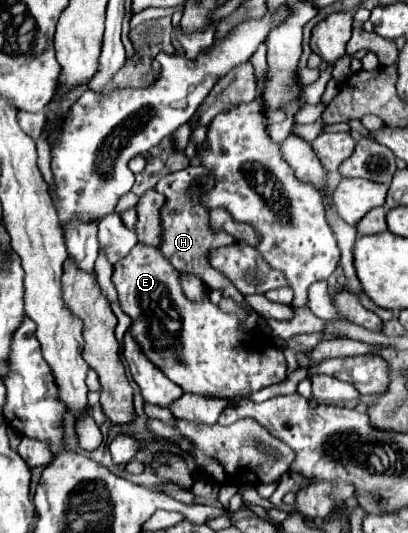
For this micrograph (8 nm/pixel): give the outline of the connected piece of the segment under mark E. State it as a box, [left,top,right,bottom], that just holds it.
[111,243,287,399]

